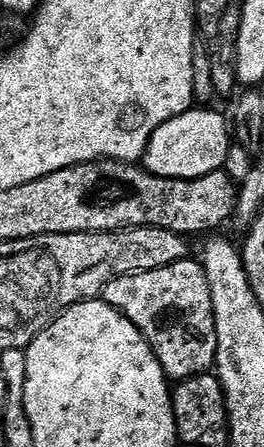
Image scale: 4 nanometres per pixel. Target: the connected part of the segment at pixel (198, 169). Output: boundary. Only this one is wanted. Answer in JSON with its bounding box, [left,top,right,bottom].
[141,107,232,179]

